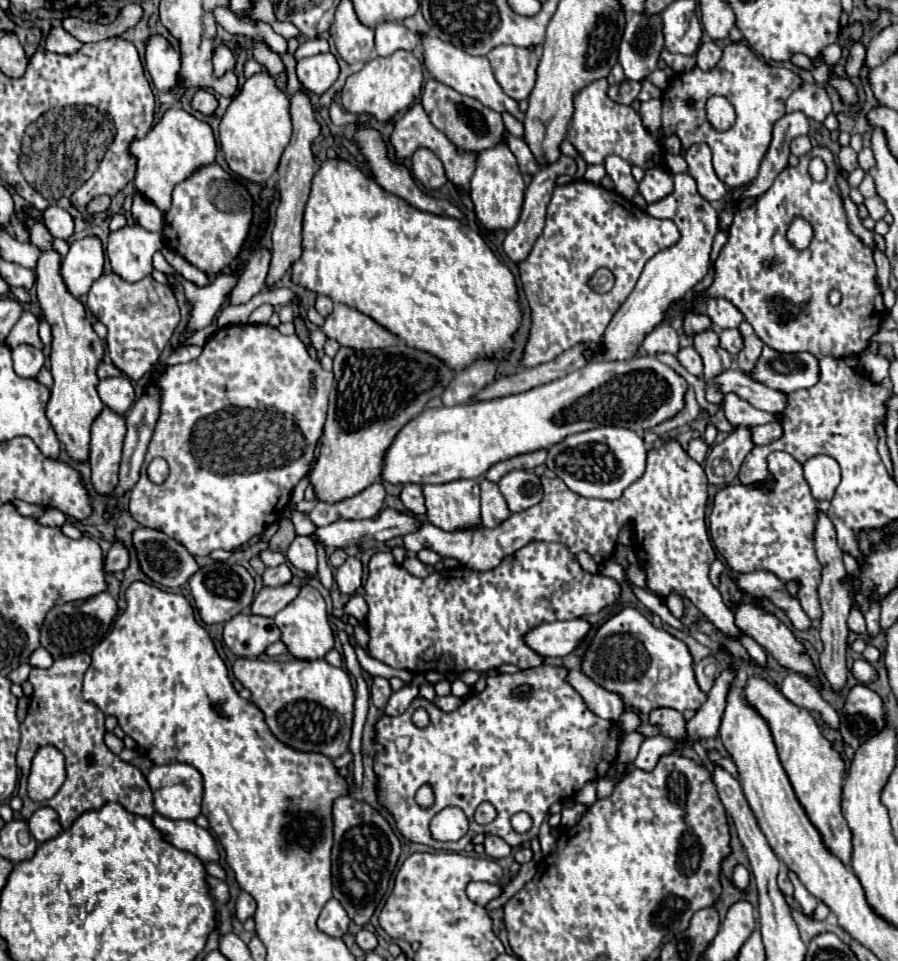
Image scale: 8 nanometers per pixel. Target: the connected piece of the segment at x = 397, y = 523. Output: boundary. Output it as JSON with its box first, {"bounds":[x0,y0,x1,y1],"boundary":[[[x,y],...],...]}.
{"bounds":[316,508,422,548],"boundary":[[[386,508],[370,520],[336,520],[334,524],[318,528],[316,536],[326,548],[348,548],[370,540],[386,542],[396,536],[406,536],[416,532],[420,526],[422,522],[416,516]]]}

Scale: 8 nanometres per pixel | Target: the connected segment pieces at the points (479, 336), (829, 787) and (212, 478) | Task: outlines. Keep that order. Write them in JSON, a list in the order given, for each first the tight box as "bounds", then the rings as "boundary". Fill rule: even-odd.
[{"bounds":[292,158,522,372],"boundary":[[[328,158],[320,166],[320,170],[316,172],[316,176],[312,180],[312,192],[310,192],[310,198],[306,202],[306,220],[304,220],[304,230],[302,230],[302,256],[300,256],[300,260],[296,260],[292,264],[292,282],[298,286],[304,286],[316,294],[330,296],[334,302],[342,302],[350,308],[360,310],[362,314],[374,318],[378,324],[382,324],[392,334],[402,338],[412,348],[426,350],[426,352],[438,356],[454,372],[460,372],[462,368],[472,364],[478,356],[490,356],[490,354],[500,354],[500,352],[512,350],[512,334],[514,334],[514,330],[518,330],[520,320],[522,320],[520,306],[516,302],[518,294],[516,294],[514,276],[492,254],[492,250],[486,246],[486,242],[480,238],[480,234],[470,230],[460,220],[446,218],[446,216],[434,216],[434,214],[428,214],[428,212],[422,212],[422,210],[410,206],[400,196],[394,196],[394,194],[386,192],[384,188],[380,188],[378,182],[372,176],[364,174],[356,164],[350,164],[350,162],[340,160],[340,158]]]},{"bounds":[744,676,852,866],"boundary":[[[752,676],[746,682],[744,696],[750,706],[758,710],[758,714],[768,722],[780,762],[790,778],[790,784],[796,792],[798,802],[802,804],[808,820],[816,826],[816,830],[822,836],[824,846],[842,860],[842,864],[850,866],[852,862],[852,832],[848,828],[848,822],[842,816],[840,802],[842,802],[842,784],[846,778],[846,764],[840,756],[840,752],[834,750],[834,746],[824,738],[820,726],[812,718],[812,714],[796,704],[792,704],[788,698],[782,696],[780,690],[776,690],[766,680]]]},{"bounds":[130,324,334,556],"boundary":[[[234,324],[234,326],[220,328],[214,336],[210,336],[210,340],[204,344],[202,354],[196,360],[170,366],[158,380],[158,386],[162,388],[162,408],[160,408],[160,418],[156,424],[154,436],[150,440],[144,464],[142,464],[140,480],[130,490],[130,514],[132,514],[132,518],[146,528],[160,530],[160,532],[168,534],[170,538],[178,540],[192,556],[208,556],[212,550],[218,550],[218,548],[236,550],[242,544],[246,544],[250,538],[262,534],[286,510],[286,506],[290,504],[290,494],[292,494],[294,486],[310,468],[314,446],[316,446],[318,438],[322,436],[322,428],[326,422],[326,406],[328,406],[328,394],[332,388],[332,378],[334,378],[332,372],[322,370],[320,362],[310,358],[306,346],[302,344],[302,340],[298,336],[284,336],[284,334],[280,334],[278,328],[254,326],[254,324]],[[156,456],[164,458],[170,466],[170,474],[162,484],[152,484],[148,480],[148,474],[146,474],[148,464]]]}]

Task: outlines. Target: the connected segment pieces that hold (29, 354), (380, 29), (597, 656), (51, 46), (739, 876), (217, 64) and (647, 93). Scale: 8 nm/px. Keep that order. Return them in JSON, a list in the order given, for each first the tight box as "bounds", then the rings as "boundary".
[{"bounds":[12,344,44,378],"boundary":[[[28,344],[16,346],[12,350],[12,358],[14,358],[14,372],[18,372],[18,376],[36,378],[36,374],[44,366],[42,350],[38,350],[34,346],[28,346]]]},{"bounds":[376,22,418,56],"boundary":[[[384,22],[376,26],[376,52],[378,56],[390,56],[396,50],[416,50],[418,36],[406,26],[396,22]]]},{"bounds":[582,608,706,714],"boundary":[[[624,608],[620,614],[616,614],[614,618],[610,618],[606,624],[602,624],[596,630],[594,642],[590,644],[590,648],[584,654],[584,662],[582,662],[582,672],[586,676],[590,676],[596,684],[604,686],[606,690],[618,692],[624,698],[624,704],[628,708],[638,710],[640,714],[650,714],[650,710],[654,708],[674,708],[678,712],[684,712],[686,708],[690,710],[698,710],[704,702],[706,702],[706,694],[700,690],[700,686],[696,684],[694,678],[694,662],[692,662],[692,654],[688,650],[688,646],[674,638],[672,634],[668,634],[662,628],[654,628],[636,608]]]},{"bounds":[46,26,82,54],"boundary":[[[56,26],[50,30],[50,34],[46,36],[46,50],[48,52],[56,52],[56,54],[76,54],[82,48],[82,42],[76,40],[72,34],[68,34],[62,26]]]},{"bounds":[734,866,750,892],"boundary":[[[736,866],[736,870],[734,870],[734,884],[736,884],[738,890],[746,892],[746,888],[750,884],[750,872],[744,866]]]},{"bounds":[214,44,236,76],"boundary":[[[226,44],[214,46],[214,74],[224,76],[226,72],[236,68],[236,52],[230,50]]]},{"bounds":[638,80,661,102],"boundary":[[[644,80],[644,82],[642,82],[642,92],[640,92],[640,96],[638,96],[640,102],[653,98],[660,98],[661,96],[661,90],[655,87],[649,80]]]}]

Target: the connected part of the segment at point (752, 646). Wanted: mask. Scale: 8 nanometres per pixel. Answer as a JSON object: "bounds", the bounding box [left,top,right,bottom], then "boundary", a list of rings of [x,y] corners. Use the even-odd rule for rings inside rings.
{"bounds":[740,636,766,666],"boundary":[[[740,636],[740,642],[744,644],[744,648],[748,650],[748,654],[750,654],[760,666],[766,666],[766,652],[764,652],[764,648],[762,648],[756,640],[752,640],[750,636]]]}

